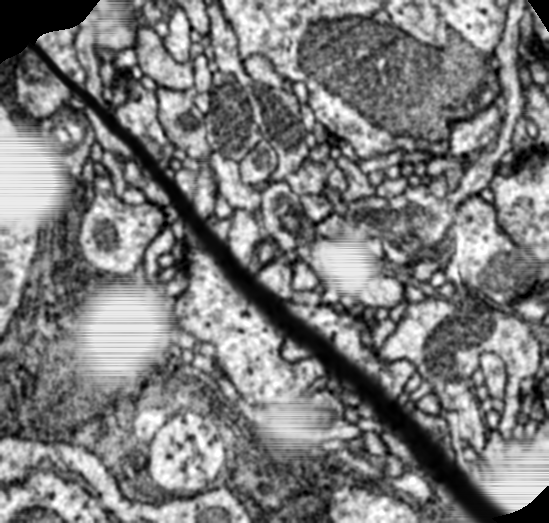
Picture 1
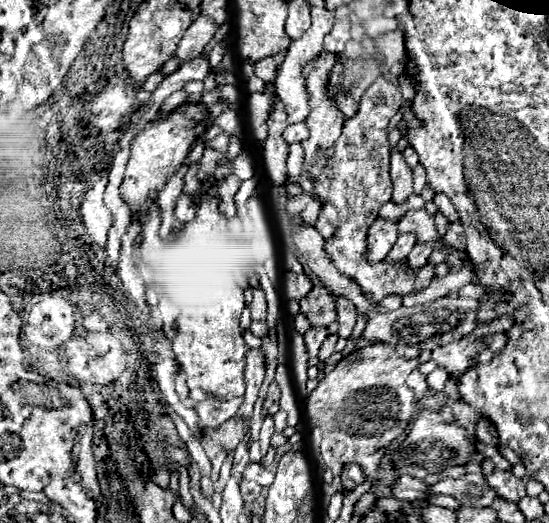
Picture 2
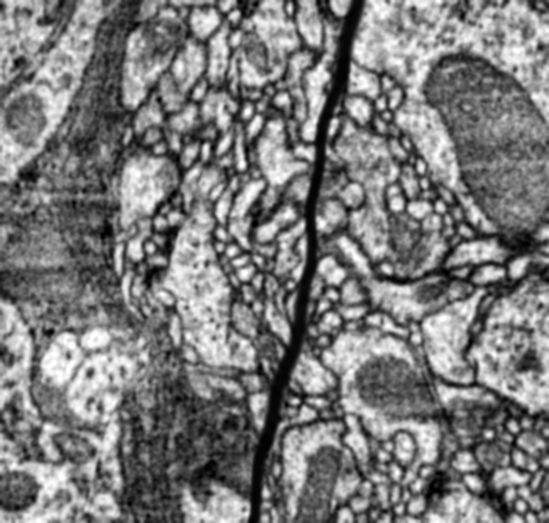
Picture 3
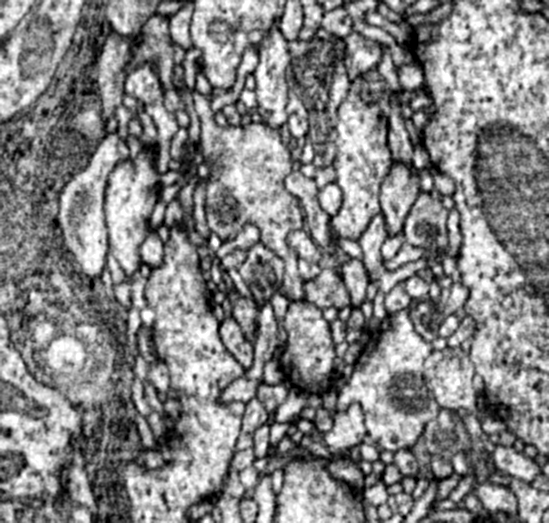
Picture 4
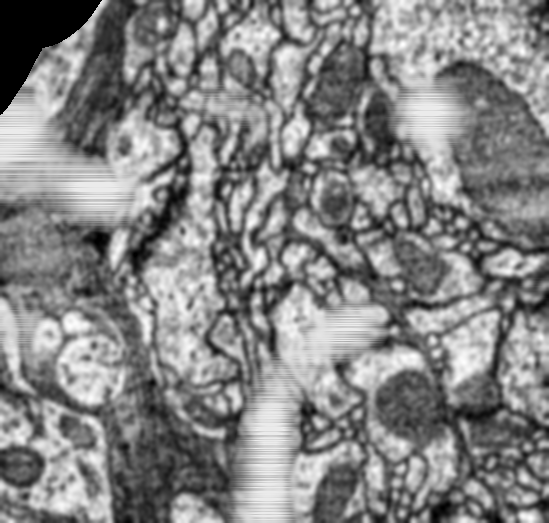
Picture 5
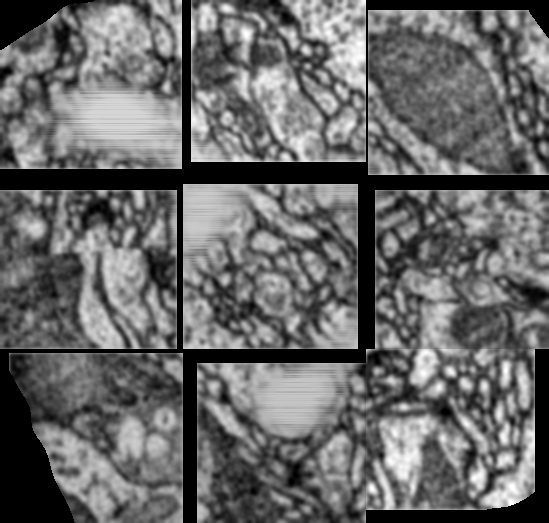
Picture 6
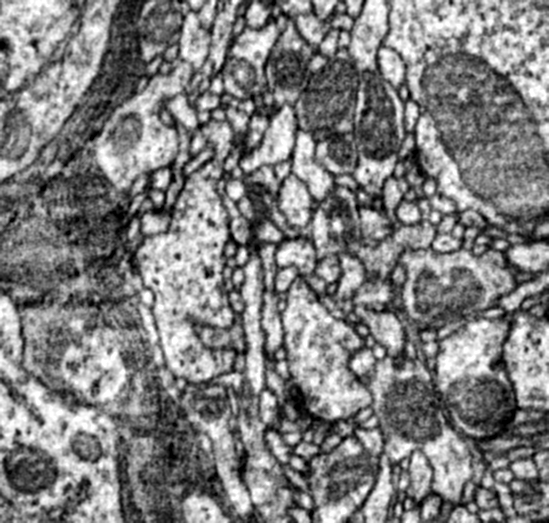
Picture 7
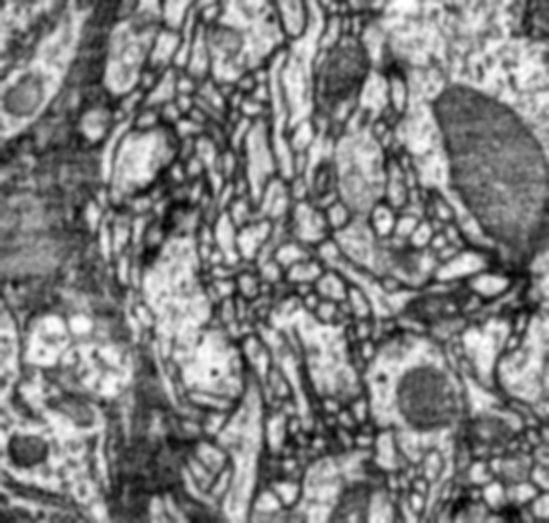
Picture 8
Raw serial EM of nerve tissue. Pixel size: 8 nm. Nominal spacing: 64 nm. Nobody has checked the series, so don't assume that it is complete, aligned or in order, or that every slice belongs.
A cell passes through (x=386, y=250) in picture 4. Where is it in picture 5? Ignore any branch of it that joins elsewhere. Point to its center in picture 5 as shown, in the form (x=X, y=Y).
(x=433, y=227)

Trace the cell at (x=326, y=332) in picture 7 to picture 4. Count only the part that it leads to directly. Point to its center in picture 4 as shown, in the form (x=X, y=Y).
(x=308, y=358)

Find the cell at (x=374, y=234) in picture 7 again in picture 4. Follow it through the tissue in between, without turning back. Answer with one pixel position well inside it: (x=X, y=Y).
(x=331, y=198)

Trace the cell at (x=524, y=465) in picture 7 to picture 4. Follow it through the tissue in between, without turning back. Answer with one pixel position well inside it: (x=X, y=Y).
(x=532, y=504)

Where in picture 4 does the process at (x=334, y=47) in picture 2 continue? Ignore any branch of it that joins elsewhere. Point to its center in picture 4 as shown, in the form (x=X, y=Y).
(x=338, y=22)

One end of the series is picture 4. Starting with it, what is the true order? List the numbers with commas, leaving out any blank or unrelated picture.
4, 6, 2, 8, 3, 5, 1, 7

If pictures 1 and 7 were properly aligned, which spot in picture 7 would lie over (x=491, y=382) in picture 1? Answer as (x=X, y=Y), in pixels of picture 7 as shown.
(x=410, y=480)

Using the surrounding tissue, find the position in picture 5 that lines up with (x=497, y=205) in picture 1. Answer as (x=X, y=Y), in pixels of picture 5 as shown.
(x=508, y=334)

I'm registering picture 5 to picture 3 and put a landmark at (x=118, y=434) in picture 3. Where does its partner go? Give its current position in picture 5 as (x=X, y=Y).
(x=100, y=445)

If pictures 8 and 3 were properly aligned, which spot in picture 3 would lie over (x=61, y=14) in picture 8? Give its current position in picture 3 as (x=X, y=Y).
(x=63, y=19)

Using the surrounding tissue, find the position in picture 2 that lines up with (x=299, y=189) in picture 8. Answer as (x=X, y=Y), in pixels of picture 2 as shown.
(x=290, y=185)

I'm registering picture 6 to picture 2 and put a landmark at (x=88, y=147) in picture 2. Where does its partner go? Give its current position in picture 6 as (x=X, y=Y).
(x=64, y=270)

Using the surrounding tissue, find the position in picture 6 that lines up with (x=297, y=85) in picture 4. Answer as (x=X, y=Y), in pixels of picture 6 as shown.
(x=203, y=85)

